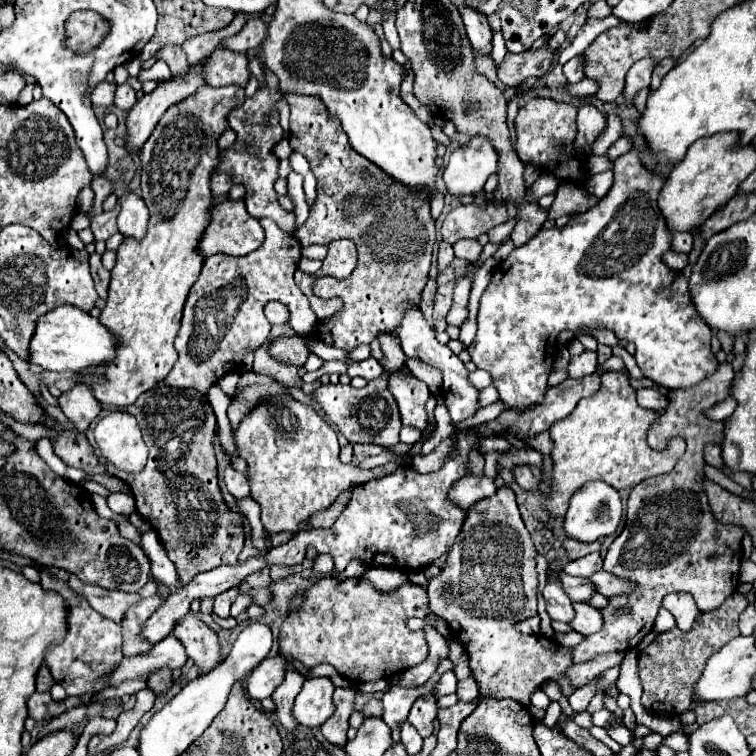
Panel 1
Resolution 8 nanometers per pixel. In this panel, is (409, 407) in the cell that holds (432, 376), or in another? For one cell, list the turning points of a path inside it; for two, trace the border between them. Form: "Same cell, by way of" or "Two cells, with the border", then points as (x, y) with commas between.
Two cells, with the border (407, 371), (409, 373), (412, 373), (418, 380), (425, 382), (428, 385), (429, 391), (431, 393)

